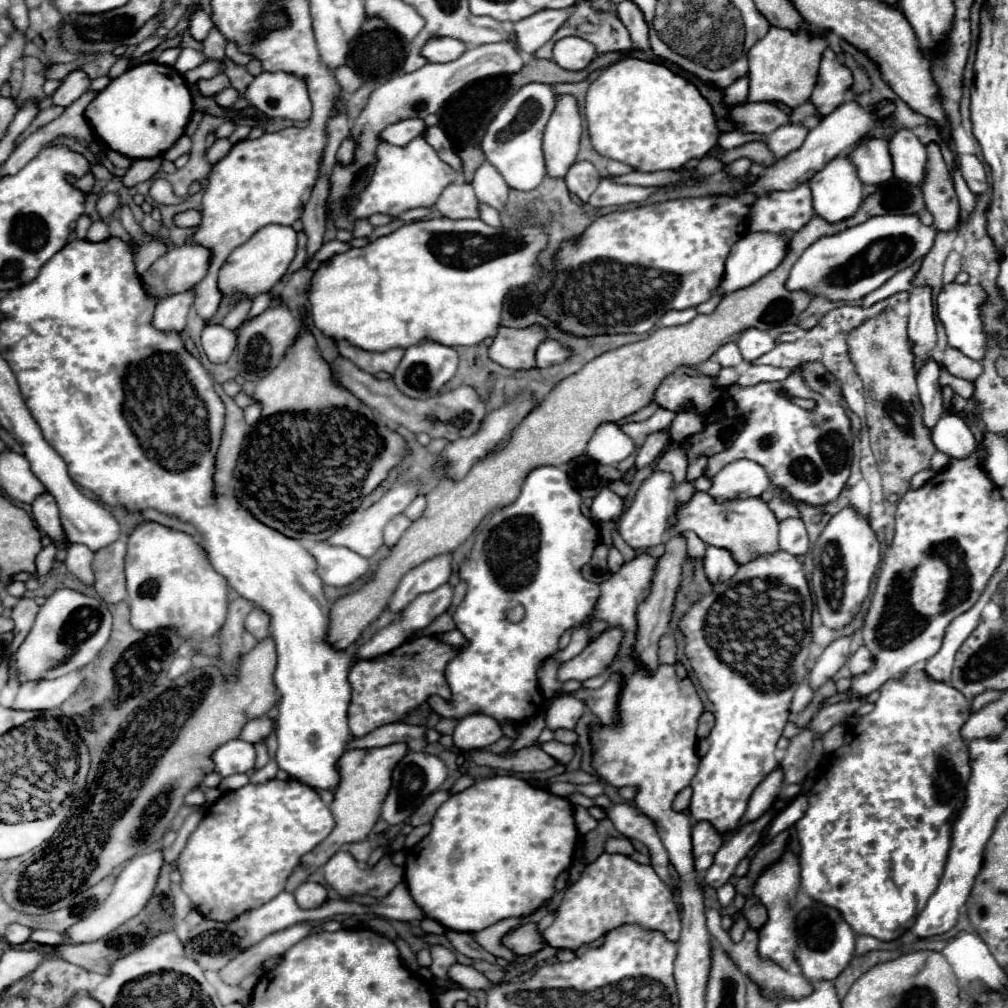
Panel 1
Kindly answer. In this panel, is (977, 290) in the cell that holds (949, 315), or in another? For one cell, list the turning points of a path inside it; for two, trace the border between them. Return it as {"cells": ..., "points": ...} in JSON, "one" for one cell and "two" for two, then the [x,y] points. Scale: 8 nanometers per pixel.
{"cells":"one","points":[[947,314],[957,297]]}

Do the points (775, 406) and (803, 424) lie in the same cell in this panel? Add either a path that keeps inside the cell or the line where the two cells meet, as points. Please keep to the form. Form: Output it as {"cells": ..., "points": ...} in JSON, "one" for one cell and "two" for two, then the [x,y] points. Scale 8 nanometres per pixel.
{"cells":"one","points":[[792,411]]}

